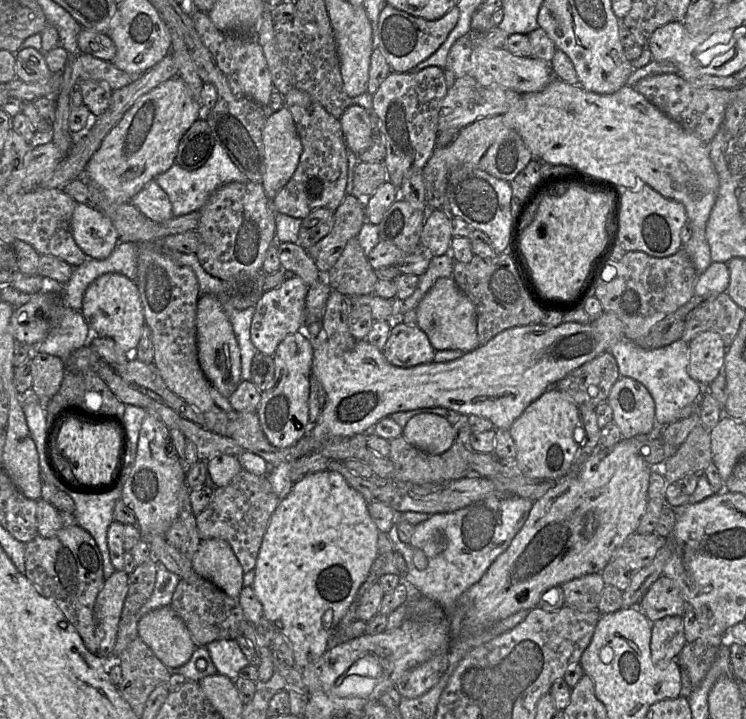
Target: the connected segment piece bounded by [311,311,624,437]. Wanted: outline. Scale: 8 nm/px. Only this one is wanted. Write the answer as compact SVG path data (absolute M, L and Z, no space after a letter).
M604 311L588 324L562 322L558 326L544 323L515 326L498 333L486 344L466 352L461 358L448 362L432 361L412 367L399 367L391 364L382 350L366 339L357 340L355 346L343 354L333 353L323 328L317 337L311 338L313 343L311 373L323 386L326 400L315 424L311 426L311 434L313 437L324 434L353 436L371 431L375 423L394 412L429 407L443 407L464 415L477 415L490 420L494 429L509 429L523 411L551 385L607 351L621 339L624 339L622 322L614 313Z

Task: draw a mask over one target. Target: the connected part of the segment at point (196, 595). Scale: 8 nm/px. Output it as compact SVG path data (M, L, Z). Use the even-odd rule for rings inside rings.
M200 576L194 581L180 579L170 607L186 625L196 648L206 647L216 640L235 640L242 635L245 617L239 600L228 596L213 583Z

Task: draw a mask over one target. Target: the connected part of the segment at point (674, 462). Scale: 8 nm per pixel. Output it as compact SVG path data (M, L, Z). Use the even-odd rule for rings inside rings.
M698 424L661 468L667 483L676 484L687 474L703 474L711 462L710 430Z

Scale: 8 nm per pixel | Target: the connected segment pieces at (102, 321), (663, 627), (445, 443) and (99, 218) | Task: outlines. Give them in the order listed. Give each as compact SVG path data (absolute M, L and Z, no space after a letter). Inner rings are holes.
M119 273L103 274L86 289L80 311L94 336L113 339L126 355L130 355L136 349L145 319L135 282Z
M666 616L652 623L651 658L659 668L676 660L686 642L682 616Z
M420 413L403 428L408 443L431 455L440 455L454 444L453 425L443 416Z
M78 203L73 211L71 232L75 243L88 258L102 260L120 242L112 221L98 209Z

